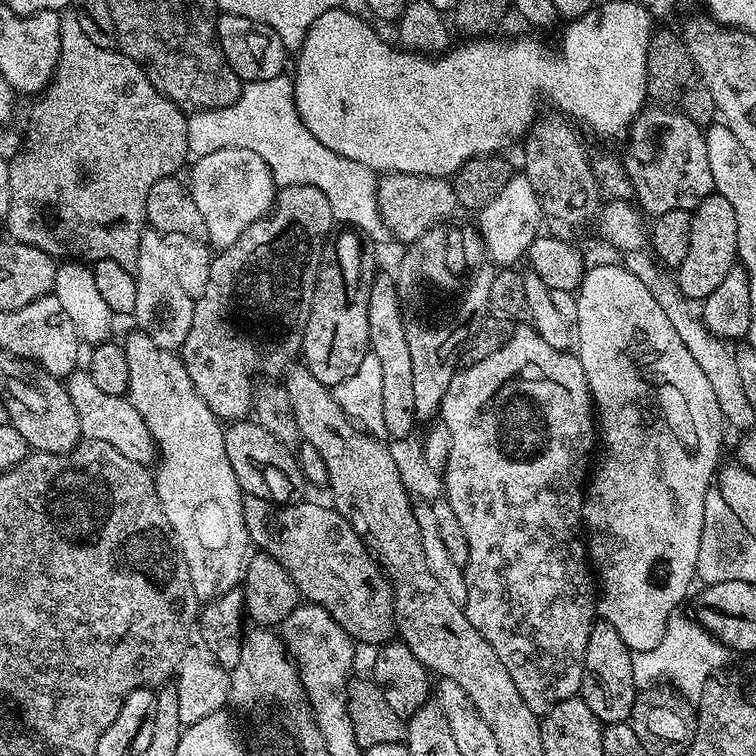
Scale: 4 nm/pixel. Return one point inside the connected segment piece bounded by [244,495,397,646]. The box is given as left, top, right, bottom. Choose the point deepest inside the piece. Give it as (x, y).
(330, 564)

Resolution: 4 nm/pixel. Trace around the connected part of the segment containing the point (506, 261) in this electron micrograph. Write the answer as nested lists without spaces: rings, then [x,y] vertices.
[[[513,174],[510,182],[502,186],[502,190],[478,212],[476,226],[488,251],[489,259],[499,267],[513,267],[519,259],[522,260],[530,245],[541,235],[544,215],[541,202],[530,178],[523,174]]]

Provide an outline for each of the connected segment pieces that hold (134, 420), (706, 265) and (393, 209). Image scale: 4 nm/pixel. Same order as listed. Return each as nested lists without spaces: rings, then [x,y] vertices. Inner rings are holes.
[[[77,370],[67,377],[66,387],[70,402],[78,414],[81,437],[98,442],[110,442],[118,454],[126,454],[134,462],[145,466],[151,465],[157,459],[156,444],[152,441],[150,430],[138,410],[128,401],[127,395],[115,396],[98,390],[94,378],[90,378],[87,370]]]
[[[719,194],[707,196],[692,212],[690,222],[690,254],[682,261],[682,266],[675,269],[675,284],[681,293],[691,302],[703,302],[714,289],[722,283],[722,278],[730,274],[737,263],[738,218],[734,218],[734,206],[726,202]]]
[[[389,172],[379,177],[375,185],[376,204],[380,207],[380,217],[389,233],[402,240],[404,244],[411,243],[426,230],[445,223],[452,211],[457,211],[456,195],[451,183],[442,176],[419,176],[405,172]]]

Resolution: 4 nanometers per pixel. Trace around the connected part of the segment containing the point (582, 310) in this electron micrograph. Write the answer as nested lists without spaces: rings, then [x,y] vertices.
[[[623,263],[596,264],[593,268],[591,265],[585,271],[584,280],[576,292],[576,301],[578,314],[574,321],[574,352],[582,362],[588,389],[592,392],[594,412],[598,417],[598,440],[601,445],[604,443],[604,461],[597,466],[596,473],[594,473],[594,468],[590,483],[584,492],[582,521],[586,529],[586,548],[594,561],[594,568],[598,573],[598,584],[602,589],[602,595],[598,600],[598,612],[606,622],[610,622],[610,626],[614,626],[614,630],[618,630],[618,635],[622,637],[622,642],[626,642],[628,648],[631,648],[633,652],[645,652],[654,650],[654,646],[662,642],[662,634],[666,634],[668,621],[679,609],[676,607],[683,602],[692,580],[697,579],[696,563],[698,562],[698,545],[702,542],[702,518],[706,510],[706,494],[708,489],[713,487],[714,477],[721,463],[720,443],[724,440],[726,421],[722,410],[719,409],[717,395],[714,394],[709,379],[706,378],[706,374],[702,372],[697,362],[694,362],[690,351],[686,350],[685,343],[678,338],[678,333],[666,318],[665,311],[658,306],[657,299],[650,294],[646,286]]]

